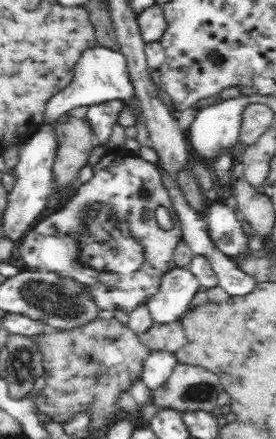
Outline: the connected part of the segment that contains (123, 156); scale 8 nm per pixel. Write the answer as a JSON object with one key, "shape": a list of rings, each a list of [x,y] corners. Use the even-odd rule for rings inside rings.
{"shape":[[[122,149],[102,157],[92,169],[93,175],[76,188],[60,210],[50,213],[25,233],[18,250],[25,270],[45,270],[60,278],[72,279],[88,287],[85,292],[89,292],[99,310],[122,309],[129,313],[140,304],[147,304],[149,298],[159,292],[163,277],[178,267],[172,259],[176,244],[183,238],[178,213],[168,189],[162,188],[164,173],[157,163],[144,158],[137,161],[130,151]],[[158,206],[169,211],[173,222],[171,230],[160,227],[156,219]]]}

